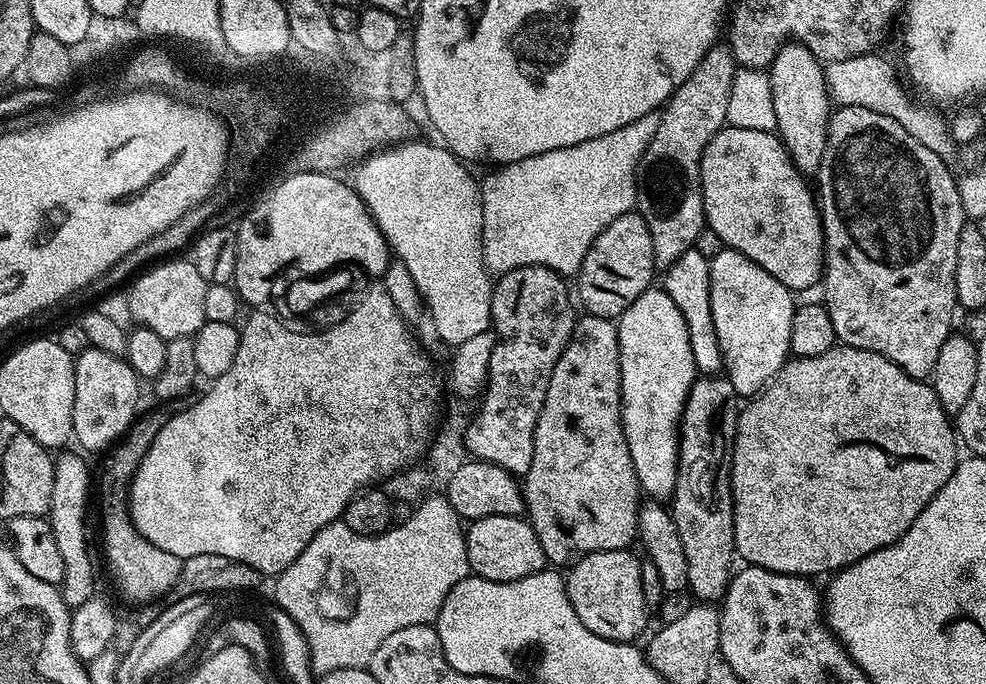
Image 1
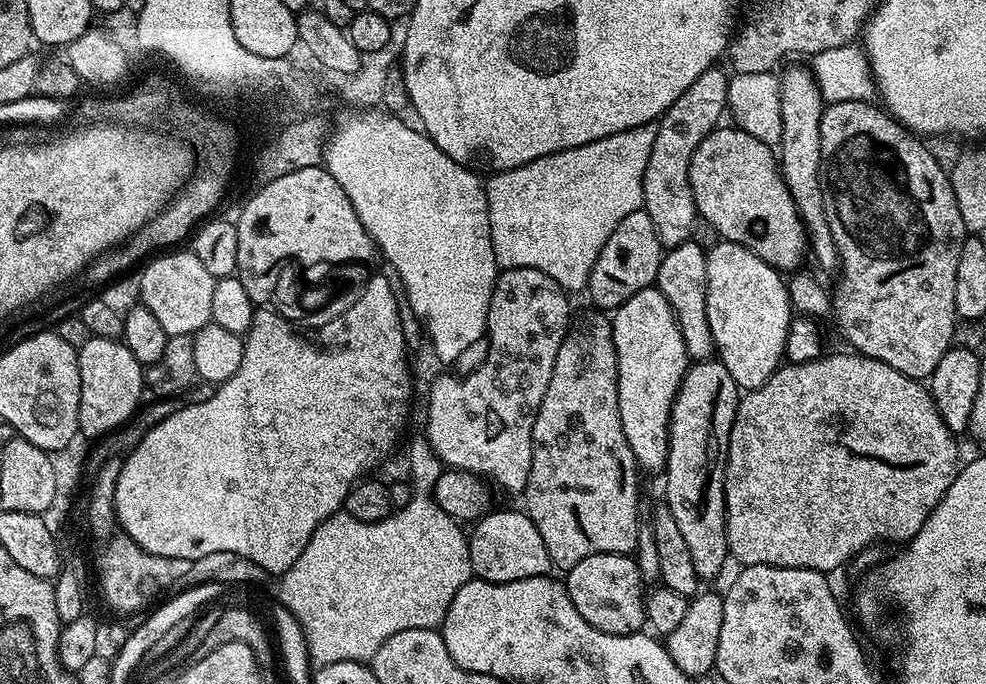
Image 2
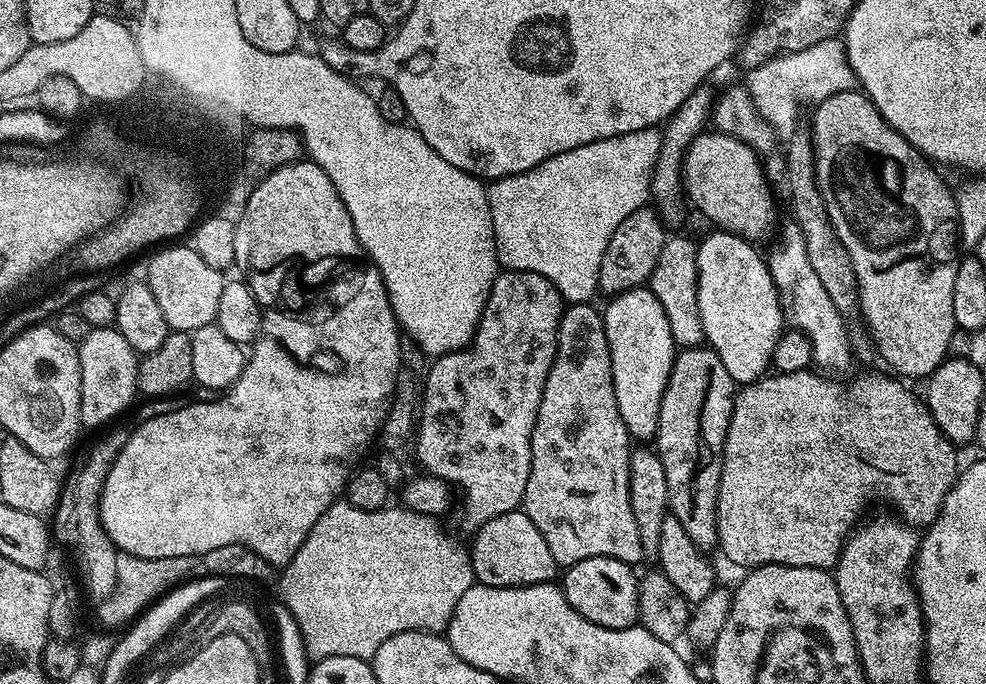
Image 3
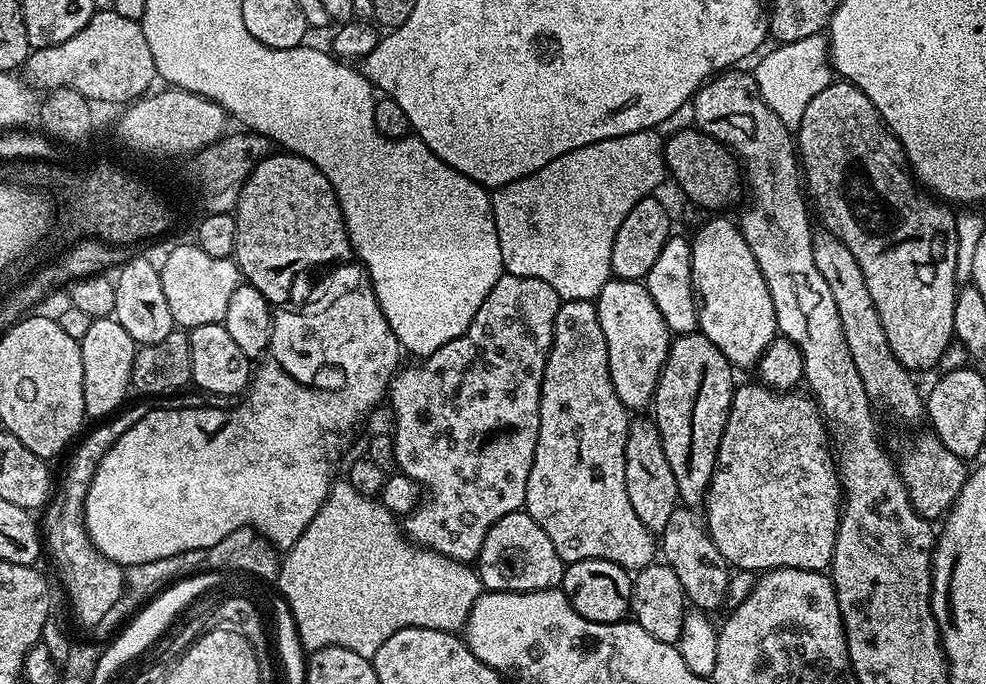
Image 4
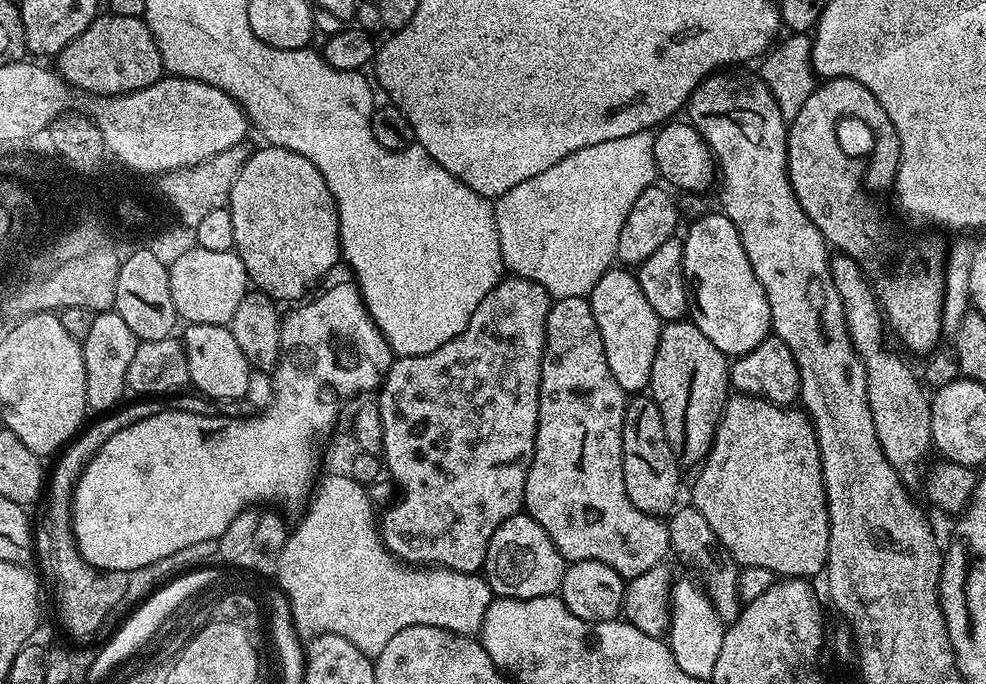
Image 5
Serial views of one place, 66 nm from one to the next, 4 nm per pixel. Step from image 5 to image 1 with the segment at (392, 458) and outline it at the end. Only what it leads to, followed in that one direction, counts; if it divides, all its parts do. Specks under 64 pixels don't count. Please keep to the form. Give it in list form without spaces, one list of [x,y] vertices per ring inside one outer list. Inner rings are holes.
[[[522,266],[503,273],[492,290],[492,328],[497,341],[490,355],[487,384],[478,400],[480,413],[475,413],[465,442],[475,459],[497,464],[517,478],[523,478],[530,470],[530,458],[534,458],[534,430],[546,398],[546,386],[550,386],[550,374],[554,374],[554,366],[570,342],[578,319],[577,313],[572,313],[569,285],[567,288],[564,284],[567,284],[565,277],[554,270]]]

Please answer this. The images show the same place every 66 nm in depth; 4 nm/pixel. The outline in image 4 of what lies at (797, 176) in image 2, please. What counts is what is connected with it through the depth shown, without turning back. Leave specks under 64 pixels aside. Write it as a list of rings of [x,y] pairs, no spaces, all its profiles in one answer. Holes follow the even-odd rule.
[[[820,226],[813,231],[814,263],[826,278],[826,286],[830,286],[830,295],[838,306],[838,318],[842,321],[842,334],[846,334],[846,346],[850,346],[850,358],[854,358],[854,366],[858,366],[858,374],[862,378],[862,386],[866,386],[866,394],[873,405],[885,408],[892,416],[897,416],[904,424],[912,424],[915,420],[924,420],[926,416],[926,400],[922,388],[915,384],[913,373],[894,358],[890,350],[890,342],[886,342],[886,330],[882,330],[882,318],[878,318],[878,310],[874,306],[874,298],[870,298],[870,289],[866,286],[866,278],[862,275],[862,266],[858,266],[858,258],[850,254],[850,246],[835,236],[829,228]]]

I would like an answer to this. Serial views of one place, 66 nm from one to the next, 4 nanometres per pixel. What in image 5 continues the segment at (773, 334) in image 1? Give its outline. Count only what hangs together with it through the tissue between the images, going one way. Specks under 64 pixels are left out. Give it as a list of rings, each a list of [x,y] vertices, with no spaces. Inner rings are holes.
[[[713,210],[708,215],[691,221],[687,225],[688,233],[682,236],[684,241],[684,283],[688,286],[690,301],[690,319],[692,323],[722,350],[729,358],[744,356],[754,346],[758,346],[772,332],[770,306],[754,270],[750,266],[750,258],[746,258],[746,250],[742,246],[739,230],[730,222],[723,211]]]

